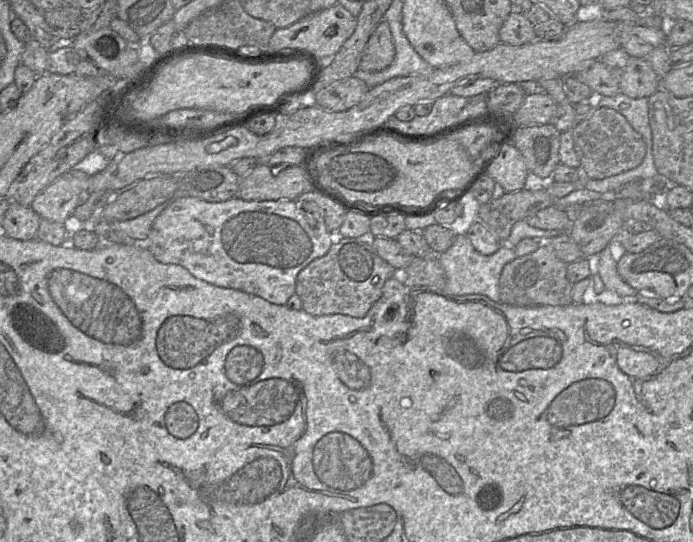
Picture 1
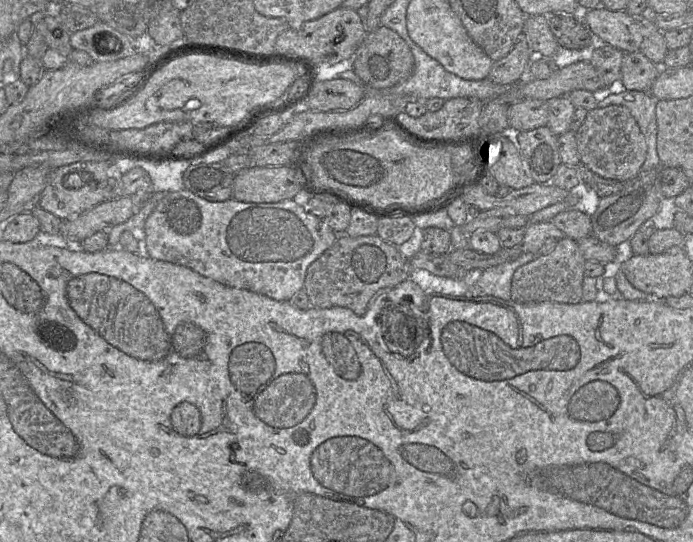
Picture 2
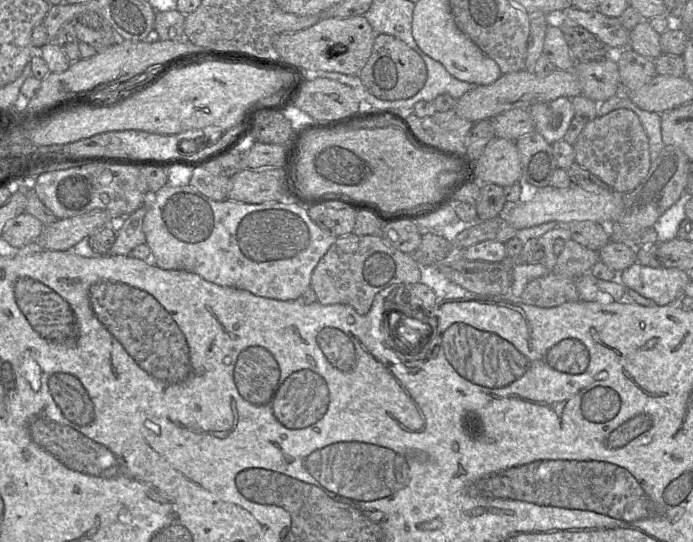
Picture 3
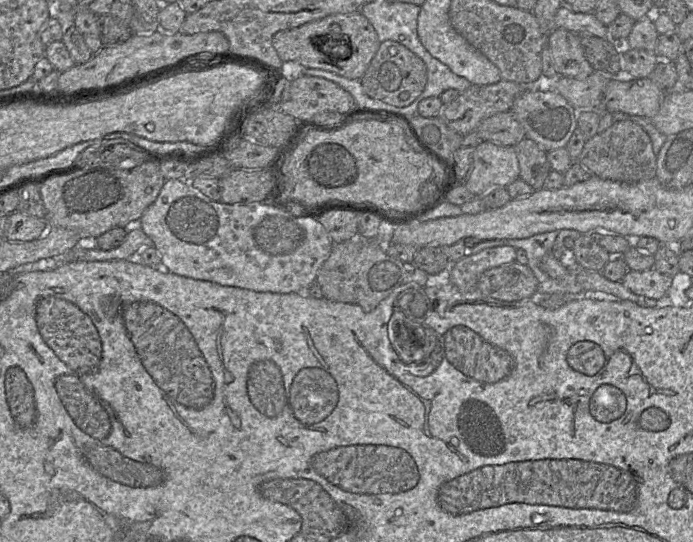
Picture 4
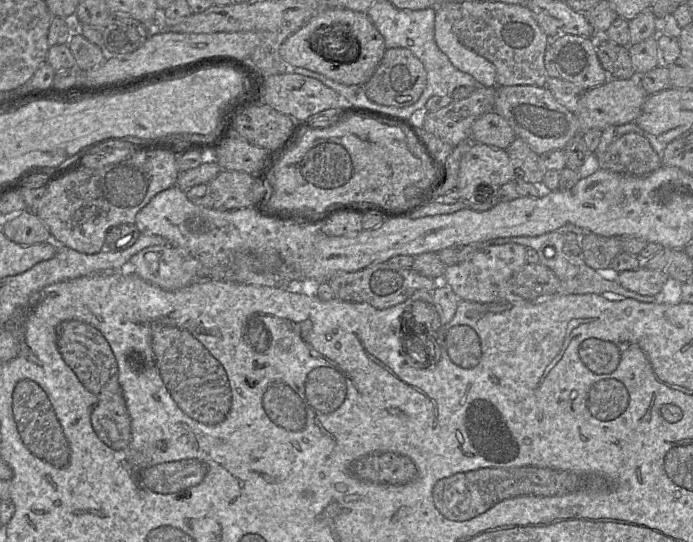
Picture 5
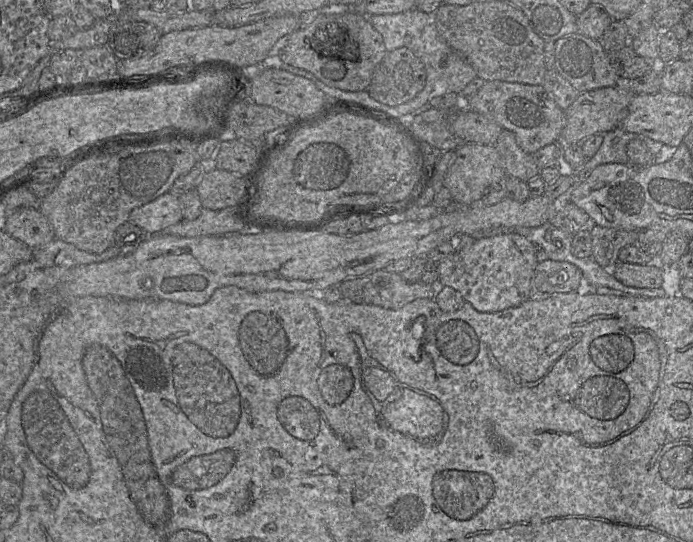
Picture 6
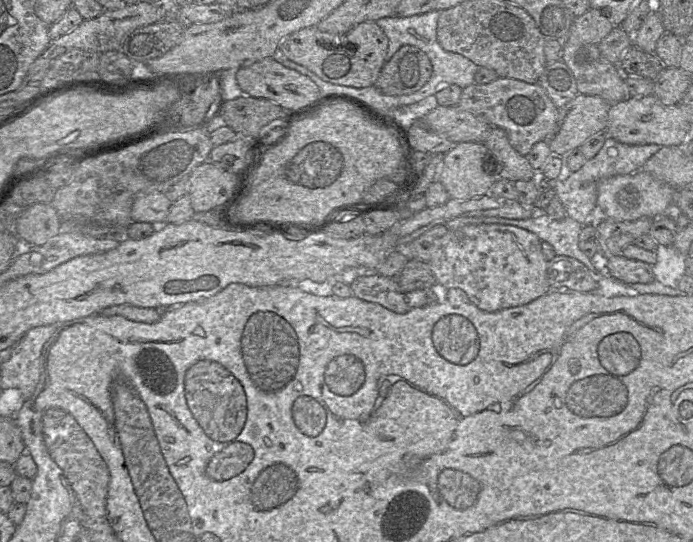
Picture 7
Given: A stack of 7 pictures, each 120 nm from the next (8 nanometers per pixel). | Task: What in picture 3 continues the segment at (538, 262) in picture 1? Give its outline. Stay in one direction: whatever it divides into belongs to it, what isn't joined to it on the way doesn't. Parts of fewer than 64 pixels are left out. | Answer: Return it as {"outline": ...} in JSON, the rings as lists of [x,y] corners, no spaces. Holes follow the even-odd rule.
{"outline":[[[572,239],[567,240],[562,252],[557,256],[553,270],[546,276],[529,281],[521,294],[521,302],[551,308],[565,302],[578,301],[579,294],[576,288],[576,279],[583,274],[589,273],[592,266],[598,261],[598,251],[590,250]]]}

